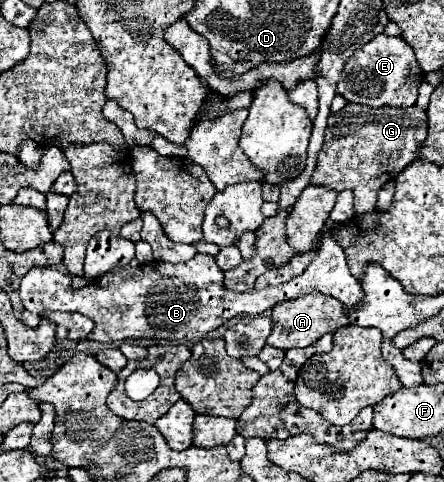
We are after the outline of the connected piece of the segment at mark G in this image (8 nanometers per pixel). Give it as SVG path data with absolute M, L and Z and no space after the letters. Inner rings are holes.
M348 103L338 113L330 113L328 127L332 127L332 139L326 139L318 163L312 175L312 185L320 185L334 191L350 189L354 195L354 213L364 215L376 209L376 197L380 187L394 179L404 165L418 159L418 149L426 139L428 117L424 109L408 107L364 107Z

